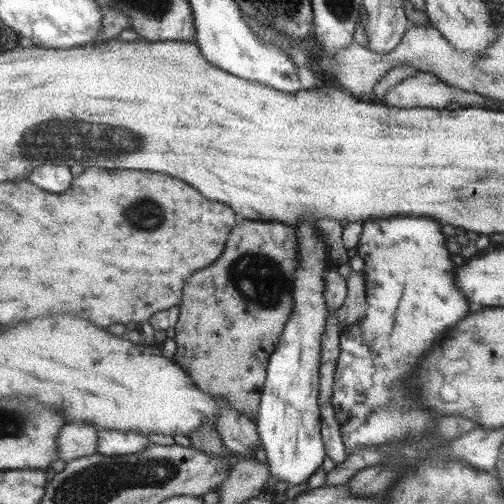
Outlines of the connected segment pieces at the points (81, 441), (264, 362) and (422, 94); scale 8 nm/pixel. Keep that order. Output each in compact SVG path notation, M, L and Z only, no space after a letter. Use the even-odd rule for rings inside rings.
M74 422L68 424L61 434L61 459L67 463L79 458L90 457L101 450L100 431L96 424Z
M244 219L231 230L228 250L216 266L208 266L198 274L192 274L188 286L184 286L184 302L175 324L177 344L173 361L192 379L195 386L211 396L224 398L232 408L251 420L259 416L263 386L267 380L267 366L275 352L284 325L294 309L292 283L299 267L299 237L295 227L281 222L262 222Z
M417 71L416 76L408 78L388 89L385 94L387 106L396 108L435 108L446 109L450 102L455 101L462 107L478 107L502 110L502 102L490 99L477 92L468 92L449 86L436 76Z

